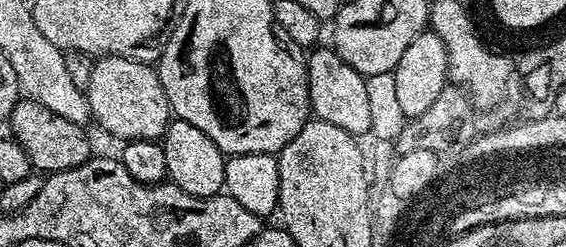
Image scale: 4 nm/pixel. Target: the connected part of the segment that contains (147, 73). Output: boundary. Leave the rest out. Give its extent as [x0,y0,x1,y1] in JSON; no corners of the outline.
[86,55,170,141]

